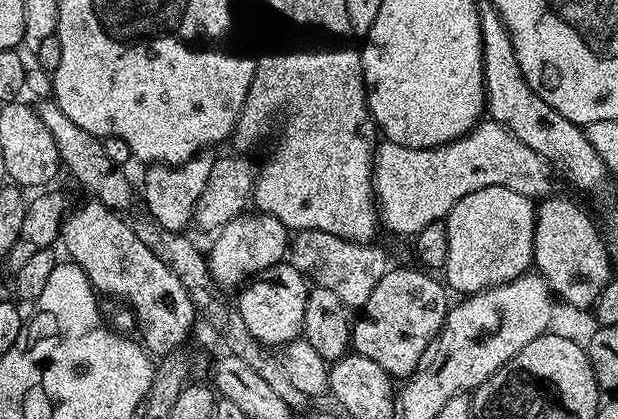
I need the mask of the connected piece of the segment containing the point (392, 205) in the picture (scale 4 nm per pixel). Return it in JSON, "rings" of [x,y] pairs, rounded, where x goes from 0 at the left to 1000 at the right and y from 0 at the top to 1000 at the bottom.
{"rings":[[[794,284],[778,286],[756,322],[727,346],[710,346],[701,356],[665,356],[617,334],[610,344],[602,399],[612,518],[620,544],[623,537],[634,556],[660,561],[672,561],[683,551],[683,542],[696,542],[696,532],[704,527],[718,527],[741,475],[754,475],[754,465],[767,465],[767,456],[780,456],[780,446],[825,446],[825,456],[838,465],[879,475],[895,458],[893,422],[893,396],[877,379],[877,370],[871,370],[871,360],[858,360],[851,341],[832,332],[819,303]]]}

